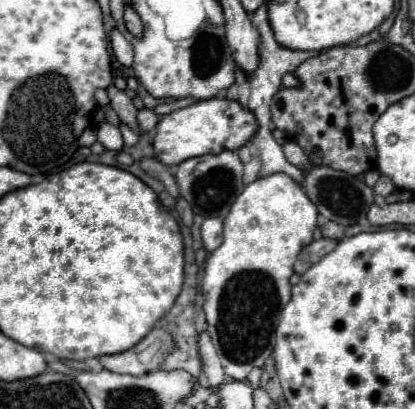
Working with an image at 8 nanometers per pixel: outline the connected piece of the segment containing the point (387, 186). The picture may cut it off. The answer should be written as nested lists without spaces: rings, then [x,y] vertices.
[[[381,175],[381,177],[379,177],[379,181],[377,181],[377,183],[375,183],[375,187],[373,187],[373,191],[375,191],[375,195],[377,195],[379,199],[387,197],[393,189],[395,189],[393,181],[391,181],[389,177],[385,177],[385,175]]]

